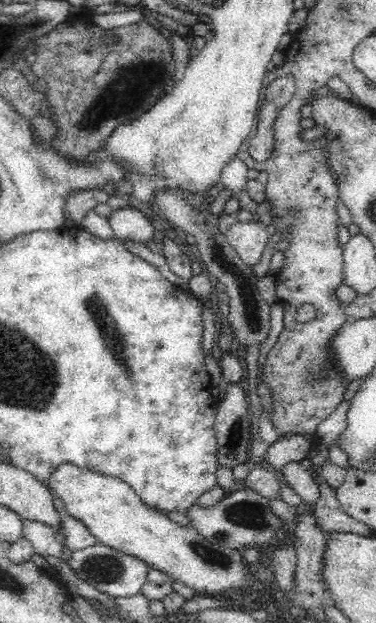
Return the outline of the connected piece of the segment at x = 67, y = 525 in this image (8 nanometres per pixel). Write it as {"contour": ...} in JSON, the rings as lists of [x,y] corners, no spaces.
{"contour":[[[59,498],[53,499],[53,508],[59,514],[60,525],[62,525],[62,536],[65,542],[62,544],[64,551],[71,553],[91,547],[98,543],[97,538],[91,535],[91,532],[85,528],[81,520],[73,518],[71,514],[65,513],[65,506]]]}

